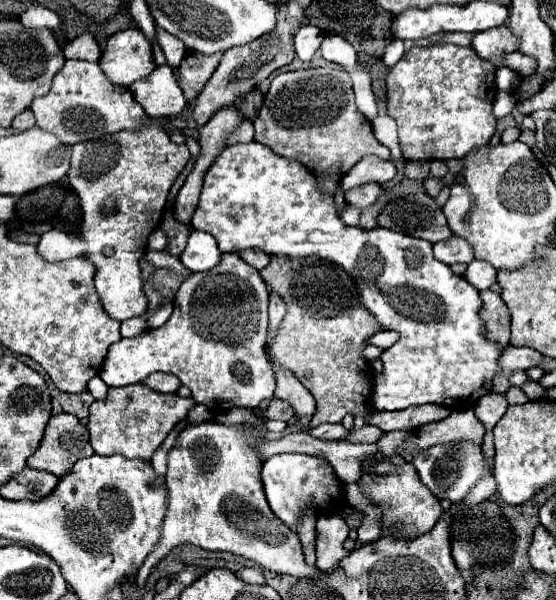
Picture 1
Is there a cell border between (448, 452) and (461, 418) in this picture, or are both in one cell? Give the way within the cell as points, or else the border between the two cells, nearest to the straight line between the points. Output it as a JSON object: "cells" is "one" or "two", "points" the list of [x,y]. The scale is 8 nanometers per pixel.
{"cells":"two","points":[[411,462],[411,459],[418,455],[419,451],[427,450],[429,447],[438,444],[472,441],[476,442],[477,445],[481,445]]}

